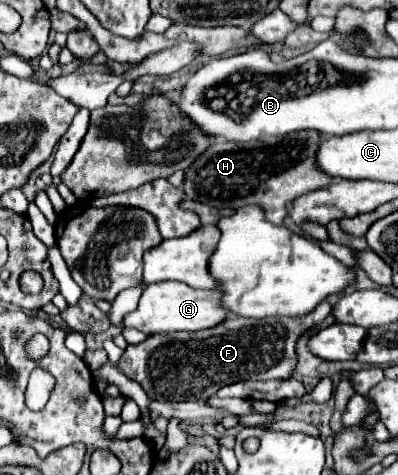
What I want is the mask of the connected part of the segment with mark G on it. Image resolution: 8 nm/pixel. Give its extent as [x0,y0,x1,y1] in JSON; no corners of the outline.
[124,281,228,335]

